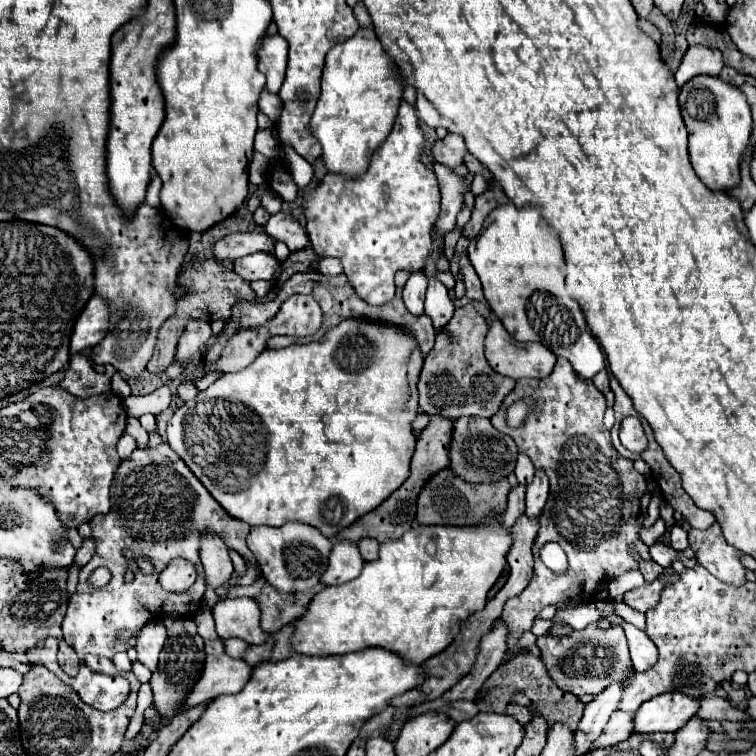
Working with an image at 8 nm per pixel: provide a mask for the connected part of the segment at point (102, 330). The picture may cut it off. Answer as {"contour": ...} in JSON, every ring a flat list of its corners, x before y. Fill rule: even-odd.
{"contour":[[93,296,91,302,87,302,83,314,75,322,71,336,71,352,97,346,107,336,109,314,111,312,103,296]]}

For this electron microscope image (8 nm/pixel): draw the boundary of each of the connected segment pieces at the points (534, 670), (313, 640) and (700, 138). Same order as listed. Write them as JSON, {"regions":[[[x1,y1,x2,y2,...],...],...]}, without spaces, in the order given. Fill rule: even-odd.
{"regions":[[[525,654,525,656,515,656,511,658,507,664,501,664,489,678,487,682,483,684,483,688,479,690,477,698,475,698,475,704,477,708,483,712,483,710,491,710,491,712,499,712,499,714,509,714,513,718,517,718,523,726,527,726,531,722,531,718,535,716,533,708,538,709,540,714,545,718,548,727,555,723,565,724,569,726,574,732,579,726,579,720,583,716,583,702,573,696,572,693,561,690,553,680,551,676,547,674,547,670,543,668,543,662,539,656,533,656,533,654],[513,690,525,690,527,696,531,698,533,706,529,708,523,708,523,706,515,706,511,702,511,694]],[[489,514,487,520,475,526,419,526,403,534,403,538,383,542,379,558,365,562,361,574,339,586,327,586,311,600,307,612,295,626,293,648,299,654,325,656,347,654,369,646,383,646,401,654,413,664,443,652,457,636,461,624,475,612,483,610,487,592,499,578,505,566,505,556,511,548,513,532,503,526,501,514]],[[697,76,679,92,683,122,689,132,689,158,695,174,709,190,731,190,739,184,741,156,751,136,751,110,739,88,713,78]]]}

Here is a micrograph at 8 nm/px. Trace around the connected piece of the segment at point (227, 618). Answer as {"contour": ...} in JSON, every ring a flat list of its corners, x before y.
{"contour":[[225,598,219,600,211,612,221,638,241,638,249,644,259,644,271,636,259,624,261,610,255,598]]}

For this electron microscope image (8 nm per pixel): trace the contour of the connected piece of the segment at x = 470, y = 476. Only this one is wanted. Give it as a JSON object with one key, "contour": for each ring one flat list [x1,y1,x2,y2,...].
{"contour":[[463,416,453,424,453,440,451,440,451,468,467,482,491,482,501,476,509,476,515,468,517,448,511,436,497,432,489,418,479,416]]}

